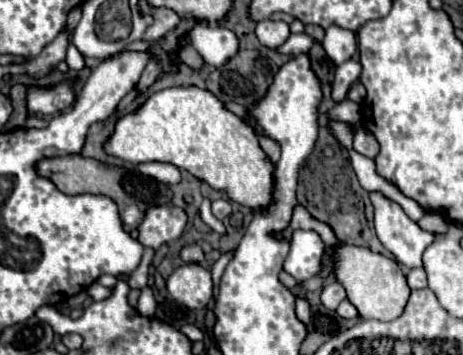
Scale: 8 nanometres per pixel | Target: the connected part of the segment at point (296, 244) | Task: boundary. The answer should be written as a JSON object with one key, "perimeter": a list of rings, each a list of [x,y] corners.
{"perimeter":[[[295,231],[291,239],[291,251],[285,259],[283,269],[295,279],[311,279],[321,271],[321,259],[325,247],[315,231]]]}

